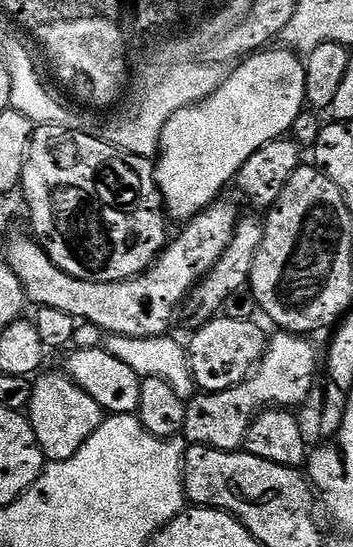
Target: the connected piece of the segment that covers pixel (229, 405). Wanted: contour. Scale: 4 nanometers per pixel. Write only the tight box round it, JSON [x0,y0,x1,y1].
[184,331,320,449]

